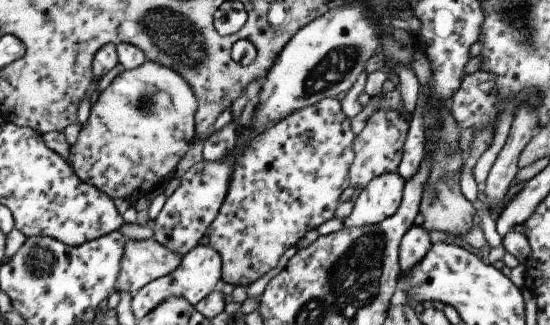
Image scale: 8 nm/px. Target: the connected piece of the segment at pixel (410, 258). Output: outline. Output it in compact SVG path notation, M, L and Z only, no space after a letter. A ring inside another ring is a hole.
M414 224L411 226L401 238L399 244L398 260L402 273L411 269L411 266L414 266L422 257L425 257L432 244L429 231L423 225Z

